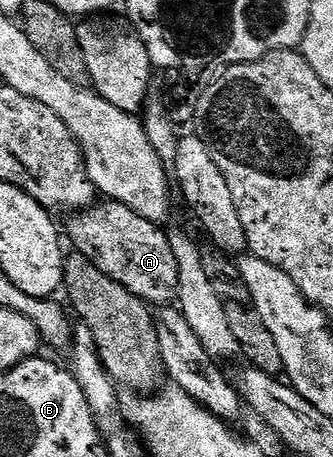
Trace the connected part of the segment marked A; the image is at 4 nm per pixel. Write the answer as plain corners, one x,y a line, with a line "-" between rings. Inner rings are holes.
112,200
76,211
69,222
72,249
91,260
105,276
123,284
137,298
153,306
170,305
177,297
179,270
166,231
158,223
139,216

